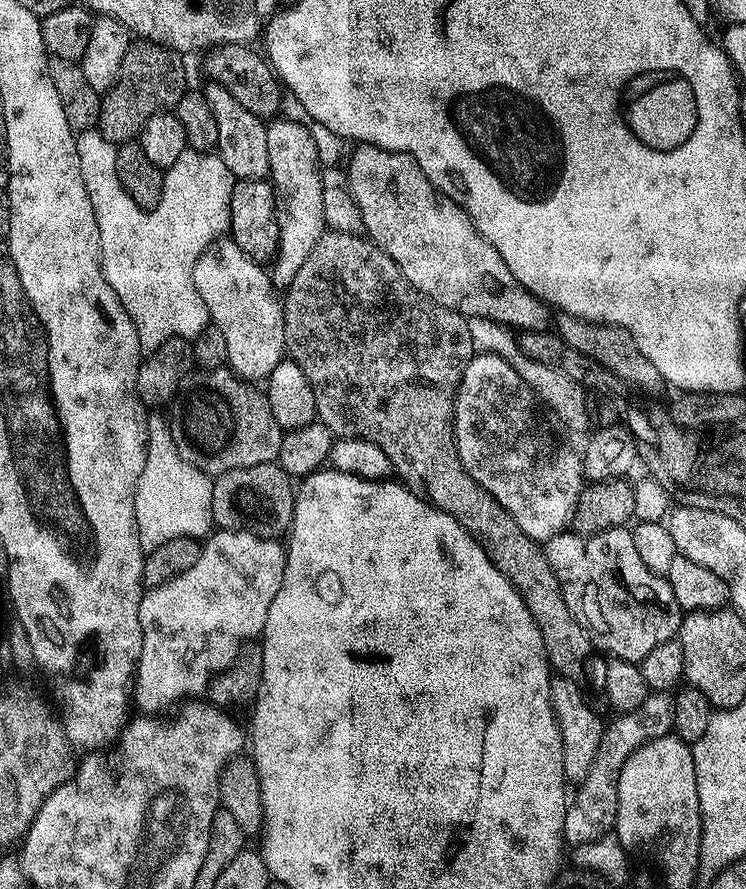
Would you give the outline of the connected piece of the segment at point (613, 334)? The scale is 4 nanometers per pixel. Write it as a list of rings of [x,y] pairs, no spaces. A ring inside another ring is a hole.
[[[567,314],[555,317],[555,331],[564,339],[565,345],[574,350],[582,350],[587,356],[593,356],[617,381],[629,384],[632,388],[637,388],[639,395],[644,398],[660,398],[666,391],[666,385],[662,374],[650,363],[650,358],[638,350],[638,342],[630,338],[626,330],[622,330],[613,324],[592,324],[588,320],[579,320],[577,316]]]

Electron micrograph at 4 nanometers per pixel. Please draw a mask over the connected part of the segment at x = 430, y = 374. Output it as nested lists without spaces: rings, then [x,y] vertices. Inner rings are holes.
[[[325,230],[318,238],[318,242],[314,246],[314,250],[310,250],[306,262],[302,262],[298,274],[294,274],[294,282],[290,282],[290,286],[283,293],[282,303],[284,306],[284,350],[287,359],[294,361],[302,369],[302,374],[306,374],[306,378],[310,382],[310,390],[314,390],[314,406],[319,423],[326,425],[332,431],[333,437],[362,438],[366,442],[374,442],[374,446],[378,446],[382,450],[382,454],[386,454],[386,458],[390,458],[392,471],[398,477],[399,483],[412,491],[418,499],[426,500],[438,510],[450,514],[450,518],[454,518],[454,522],[458,522],[458,526],[462,526],[462,530],[471,534],[478,542],[478,546],[482,546],[486,558],[490,558],[490,562],[494,562],[494,566],[498,566],[498,570],[510,582],[510,586],[514,586],[514,590],[520,595],[522,602],[526,602],[526,610],[530,610],[530,618],[534,618],[534,622],[542,634],[542,646],[548,655],[551,671],[563,676],[566,680],[579,681],[580,675],[584,672],[584,663],[587,662],[588,655],[594,652],[594,645],[591,636],[578,622],[578,618],[574,618],[570,606],[566,606],[566,602],[562,598],[562,586],[546,558],[543,547],[528,537],[522,530],[522,526],[518,526],[518,522],[514,522],[514,518],[510,518],[510,514],[506,514],[506,510],[502,510],[498,501],[486,490],[482,490],[482,486],[478,486],[478,482],[474,482],[474,478],[470,478],[470,474],[466,474],[466,470],[458,458],[455,426],[456,395],[460,389],[462,374],[466,374],[466,366],[472,361],[474,355],[472,328],[468,325],[471,324],[469,317],[423,296],[404,277],[402,270],[394,262],[394,258],[386,255],[380,247],[372,243],[371,239],[365,238],[363,235],[342,234],[331,230]]]

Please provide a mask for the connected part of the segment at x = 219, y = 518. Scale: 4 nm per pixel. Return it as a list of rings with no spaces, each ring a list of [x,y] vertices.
[[[276,462],[259,464],[258,466],[246,466],[238,470],[223,472],[212,481],[212,522],[220,530],[253,532],[255,536],[276,538],[291,529],[295,505],[296,494],[293,477],[284,473],[279,463]]]

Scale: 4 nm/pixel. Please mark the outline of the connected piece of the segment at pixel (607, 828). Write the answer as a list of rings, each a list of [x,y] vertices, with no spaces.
[[[656,690],[642,702],[636,712],[625,712],[617,715],[616,720],[608,720],[602,742],[598,742],[598,754],[594,754],[594,762],[590,762],[590,770],[586,778],[579,781],[580,788],[574,792],[574,799],[568,805],[568,813],[564,819],[564,838],[569,845],[584,844],[590,840],[611,833],[616,826],[618,814],[618,778],[622,774],[622,766],[626,766],[626,758],[638,750],[646,742],[654,738],[662,738],[673,731],[672,726],[673,697],[667,691]]]

